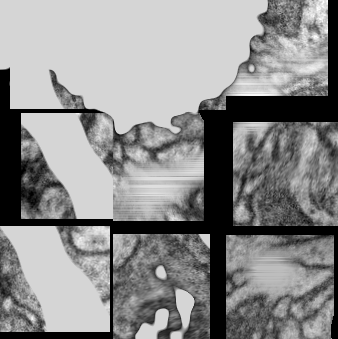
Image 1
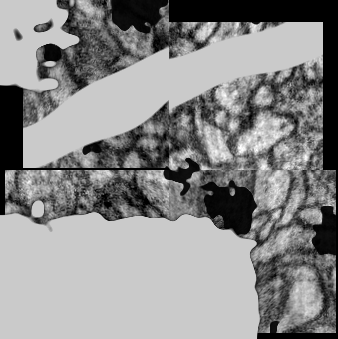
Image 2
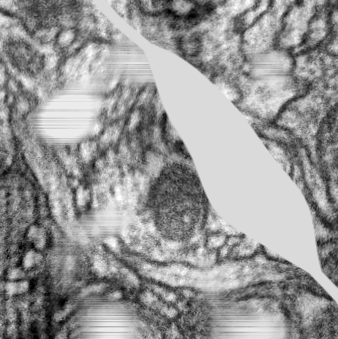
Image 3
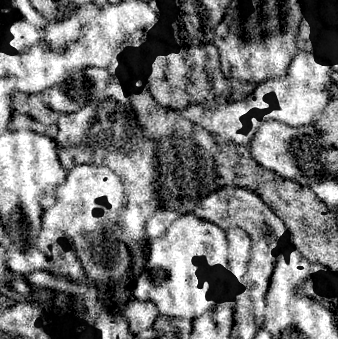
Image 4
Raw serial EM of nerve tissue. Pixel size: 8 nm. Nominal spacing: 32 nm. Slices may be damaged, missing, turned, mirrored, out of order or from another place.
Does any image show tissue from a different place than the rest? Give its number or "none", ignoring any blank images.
4

